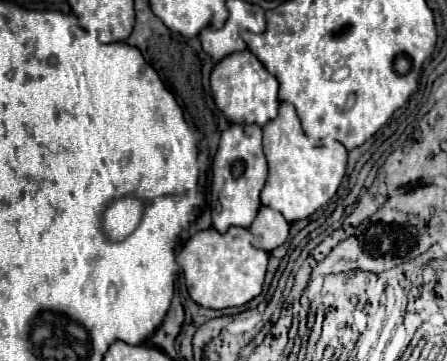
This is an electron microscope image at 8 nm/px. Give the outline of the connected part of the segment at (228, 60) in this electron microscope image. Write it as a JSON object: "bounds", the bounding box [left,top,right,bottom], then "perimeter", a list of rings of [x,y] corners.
{"bounds":[210,49,278,127],"perimeter":[[[246,49],[224,57],[212,71],[210,77],[212,97],[216,107],[224,113],[230,123],[238,125],[260,125],[264,127],[268,121],[276,119],[278,115],[278,81],[274,75],[266,71],[266,67]]]}

